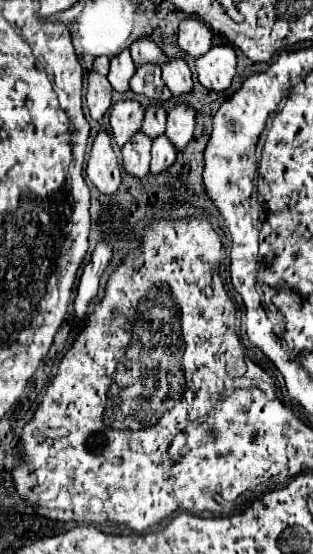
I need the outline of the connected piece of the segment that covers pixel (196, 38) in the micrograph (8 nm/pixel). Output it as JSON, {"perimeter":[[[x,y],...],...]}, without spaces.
{"perimeter":[[[182,20],[178,28],[178,44],[188,56],[200,58],[212,48],[212,32],[198,20]]]}

